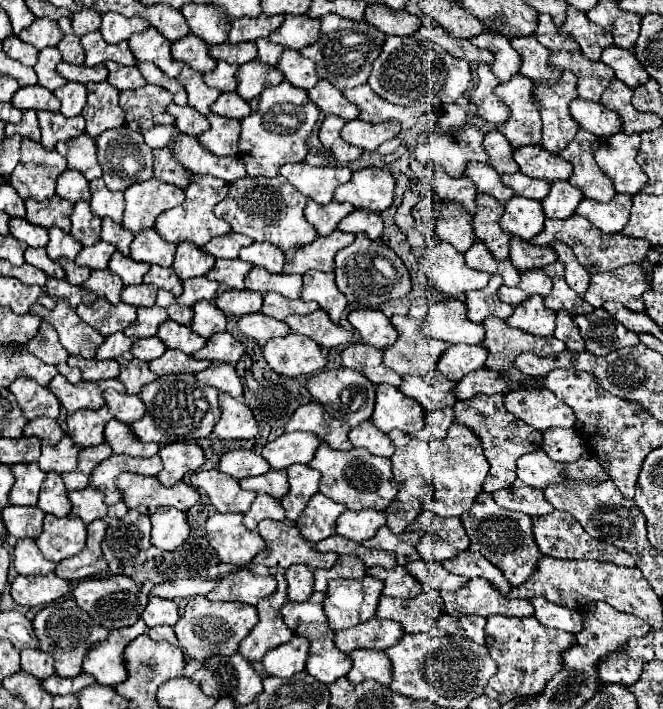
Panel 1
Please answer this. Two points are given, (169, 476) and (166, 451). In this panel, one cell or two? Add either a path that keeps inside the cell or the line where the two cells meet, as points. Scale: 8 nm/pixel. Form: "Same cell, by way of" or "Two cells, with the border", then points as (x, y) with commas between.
Same cell, by way of (177, 466)

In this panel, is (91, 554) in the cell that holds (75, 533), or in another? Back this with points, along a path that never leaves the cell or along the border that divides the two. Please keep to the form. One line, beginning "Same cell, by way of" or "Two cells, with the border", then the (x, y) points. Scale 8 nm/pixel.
Two cells, with the border (57, 563), (65, 560), (65, 558), (71, 558), (71, 556), (83, 550), (86, 546), (86, 525)

